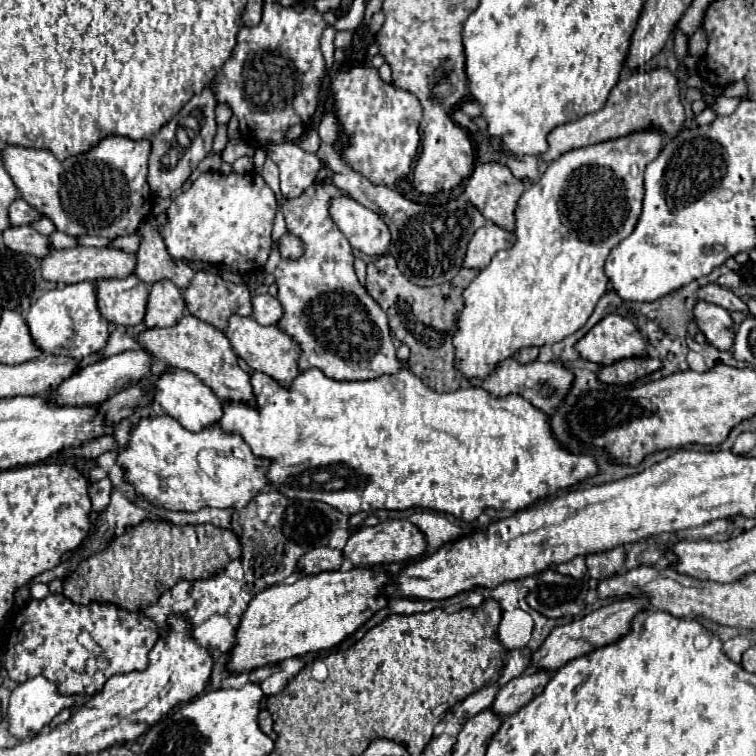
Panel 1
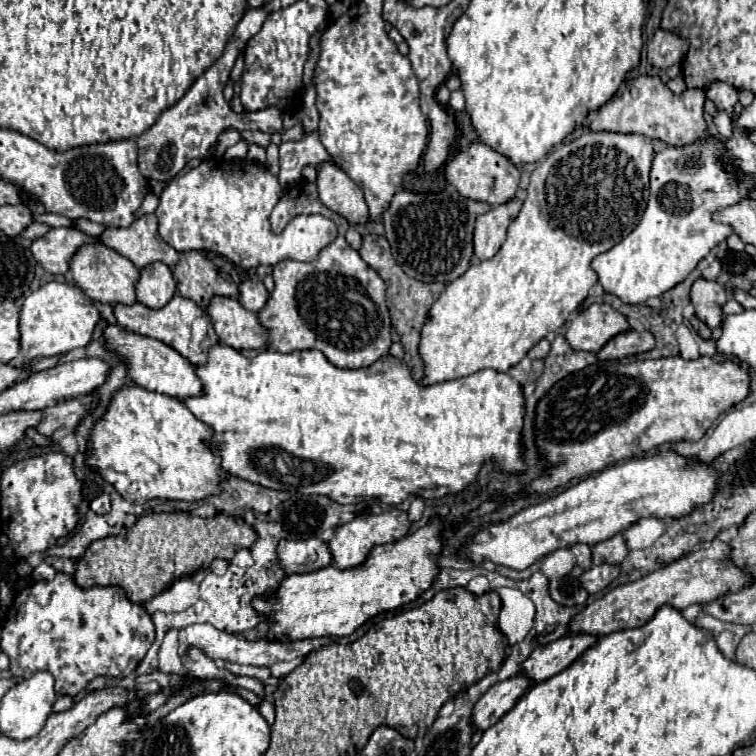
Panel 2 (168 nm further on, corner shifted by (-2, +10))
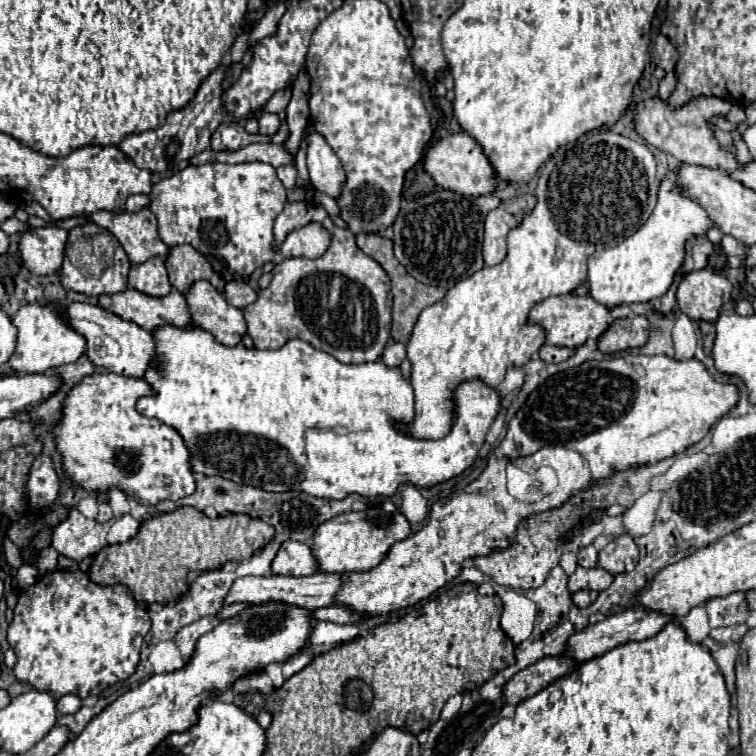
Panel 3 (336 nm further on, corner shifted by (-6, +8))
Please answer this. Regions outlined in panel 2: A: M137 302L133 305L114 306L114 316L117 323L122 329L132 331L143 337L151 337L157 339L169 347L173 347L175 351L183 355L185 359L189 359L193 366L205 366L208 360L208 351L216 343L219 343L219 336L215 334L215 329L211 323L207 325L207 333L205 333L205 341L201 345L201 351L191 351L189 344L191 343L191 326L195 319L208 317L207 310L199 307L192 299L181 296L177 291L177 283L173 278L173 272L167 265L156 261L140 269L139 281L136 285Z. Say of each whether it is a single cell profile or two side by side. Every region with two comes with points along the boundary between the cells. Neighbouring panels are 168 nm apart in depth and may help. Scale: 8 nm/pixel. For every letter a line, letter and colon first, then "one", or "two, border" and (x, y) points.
A: two, border (177, 293), (159, 308), (150, 308), (141, 302), (138, 303)

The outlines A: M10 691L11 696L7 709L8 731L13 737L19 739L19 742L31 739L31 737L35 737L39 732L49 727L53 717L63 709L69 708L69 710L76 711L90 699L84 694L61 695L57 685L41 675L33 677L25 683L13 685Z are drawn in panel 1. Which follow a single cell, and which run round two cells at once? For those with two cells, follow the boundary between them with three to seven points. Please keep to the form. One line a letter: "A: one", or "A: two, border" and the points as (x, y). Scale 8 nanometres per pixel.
A: one

